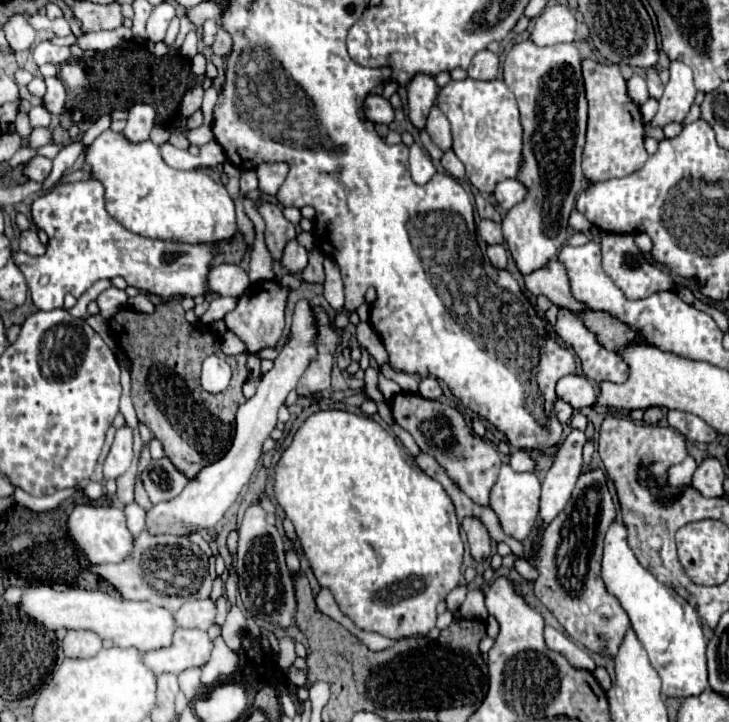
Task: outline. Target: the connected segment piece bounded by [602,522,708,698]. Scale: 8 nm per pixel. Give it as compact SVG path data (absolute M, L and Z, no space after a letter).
M614 522L606 534L602 578L606 588L620 600L628 612L630 624L646 648L652 666L662 678L662 692L674 698L698 696L708 688L706 674L706 638L696 610L670 586L658 582L646 568L640 566L626 542L624 524Z

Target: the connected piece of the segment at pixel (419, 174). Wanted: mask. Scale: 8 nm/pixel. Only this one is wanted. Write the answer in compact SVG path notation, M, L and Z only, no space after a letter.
M418 144L410 146L410 174L416 184L426 184L436 174L436 168L432 166L430 156Z

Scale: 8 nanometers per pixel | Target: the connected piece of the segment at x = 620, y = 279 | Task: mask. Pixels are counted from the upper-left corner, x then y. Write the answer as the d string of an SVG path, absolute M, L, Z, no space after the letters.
M602 234L602 268L628 300L642 300L654 292L674 288L674 282L666 272L644 260L630 234Z

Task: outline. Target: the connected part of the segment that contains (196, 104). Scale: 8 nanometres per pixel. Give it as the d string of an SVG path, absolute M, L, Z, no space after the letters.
M194 86L194 88L186 90L186 94L184 94L184 98L182 98L182 108L180 108L180 112L182 112L184 118L190 118L190 116L200 108L200 104L202 104L202 94L204 94L202 86Z

